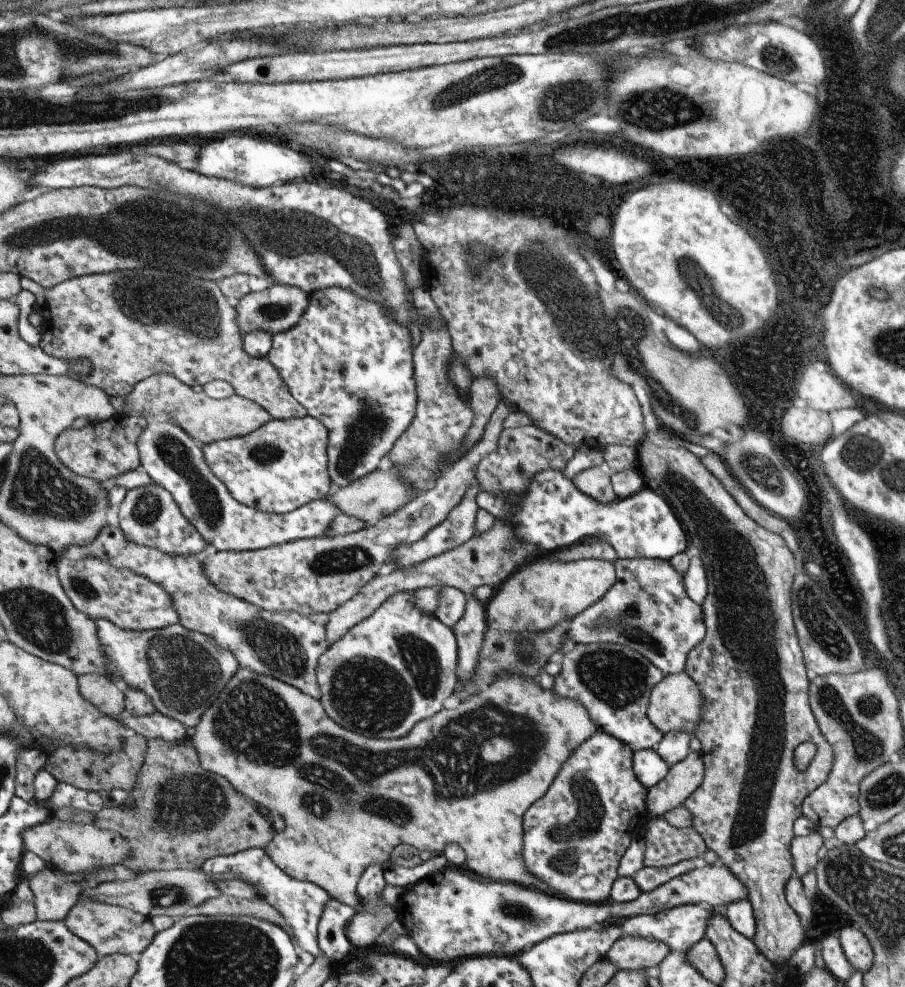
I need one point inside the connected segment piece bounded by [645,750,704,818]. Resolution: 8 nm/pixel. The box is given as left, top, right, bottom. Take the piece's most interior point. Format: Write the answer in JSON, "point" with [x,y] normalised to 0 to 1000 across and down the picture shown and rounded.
{"point":[755,788]}

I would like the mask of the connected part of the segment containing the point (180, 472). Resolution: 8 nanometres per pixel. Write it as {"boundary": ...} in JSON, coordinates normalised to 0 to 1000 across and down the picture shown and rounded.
{"boundary":[[[169,425],[158,437],[152,453],[157,476],[193,504],[202,521],[240,558],[281,558],[328,546],[366,542],[361,532],[375,519],[361,503],[345,507],[320,520],[294,520],[264,509],[230,471],[218,444],[189,426]]]}

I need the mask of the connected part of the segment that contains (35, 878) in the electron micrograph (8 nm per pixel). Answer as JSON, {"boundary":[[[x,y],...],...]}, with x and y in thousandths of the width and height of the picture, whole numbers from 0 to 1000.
{"boundary":[[[50,875],[48,883],[25,887],[38,902],[44,933],[71,933],[92,908],[94,884],[65,883],[59,875]]]}

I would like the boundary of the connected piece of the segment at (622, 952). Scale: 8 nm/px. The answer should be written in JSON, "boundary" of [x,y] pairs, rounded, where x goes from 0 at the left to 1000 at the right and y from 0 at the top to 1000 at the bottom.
{"boundary":[[[693,947],[677,953],[666,971],[682,983],[708,984],[726,980],[739,964],[740,960],[726,951]]]}

